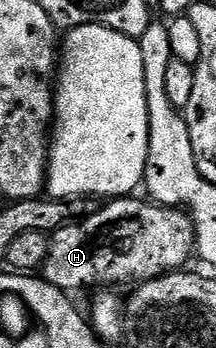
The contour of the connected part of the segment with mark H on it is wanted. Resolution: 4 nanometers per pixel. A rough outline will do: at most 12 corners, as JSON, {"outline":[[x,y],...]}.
{"outline":[[137,196],[52,231],[66,292],[150,282],[197,249],[193,219]]}

